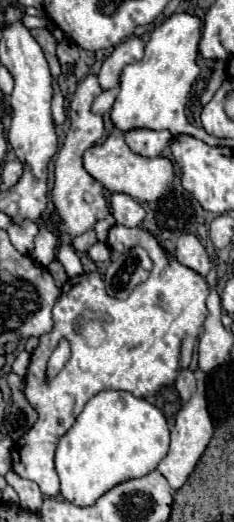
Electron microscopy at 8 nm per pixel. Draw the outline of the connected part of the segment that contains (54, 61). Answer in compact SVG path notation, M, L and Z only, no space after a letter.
M30 29L30 33L38 41L38 45L42 47L42 53L44 53L48 65L50 65L52 77L60 77L62 75L62 69L60 69L58 57L56 57L56 39L52 37L52 33L46 31L46 29Z

